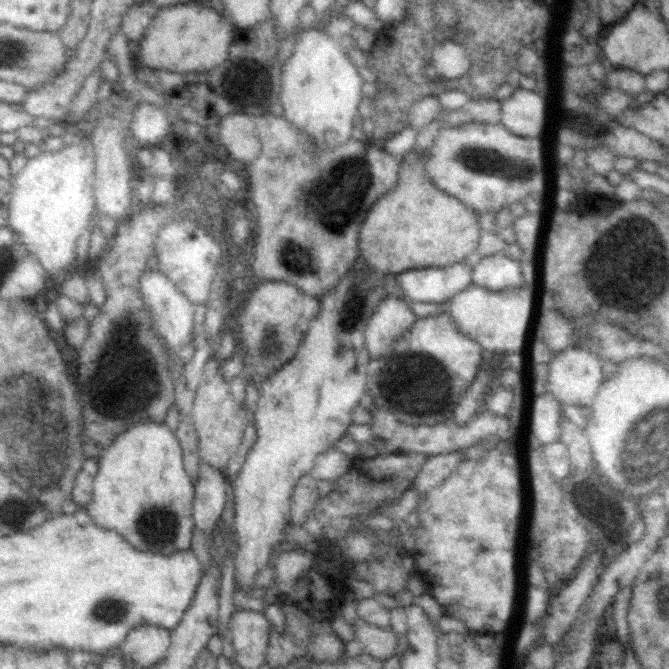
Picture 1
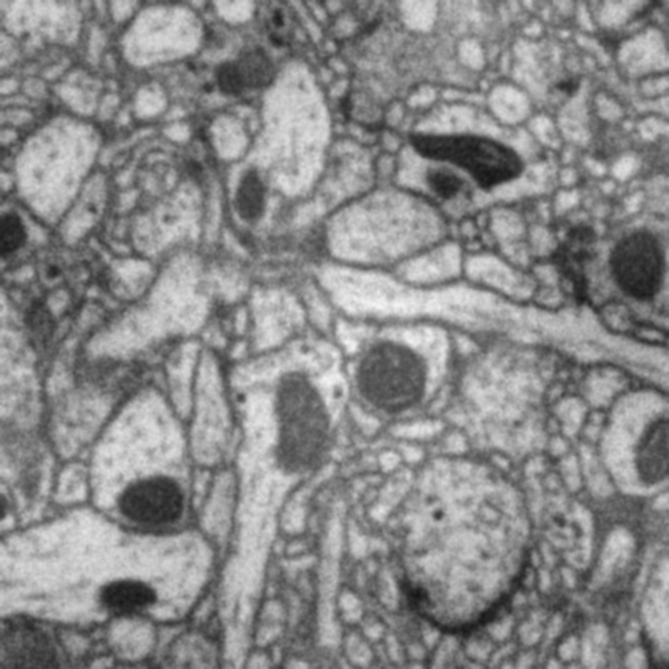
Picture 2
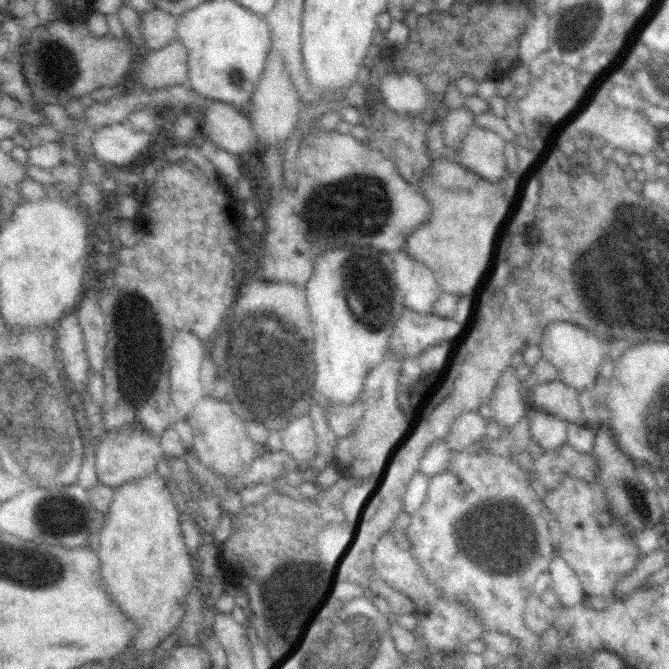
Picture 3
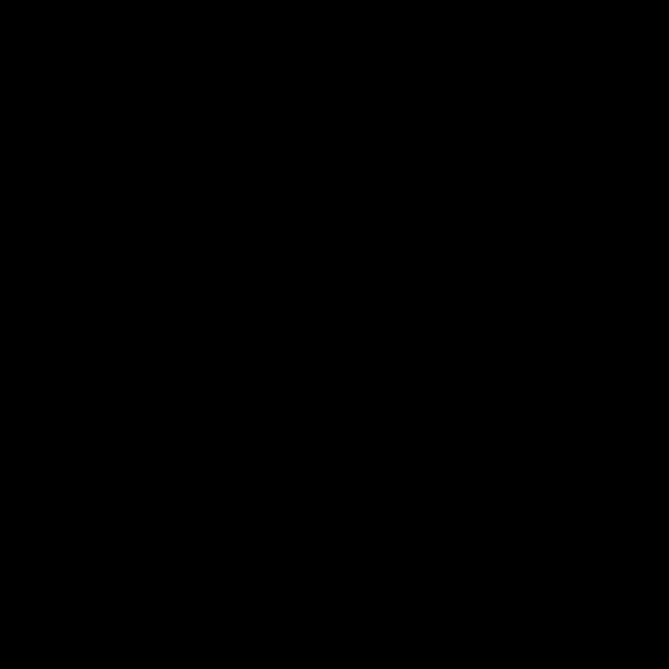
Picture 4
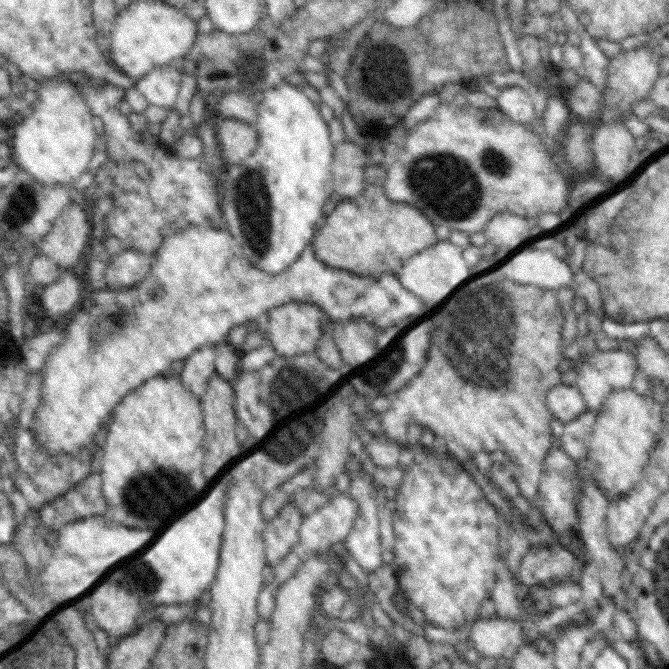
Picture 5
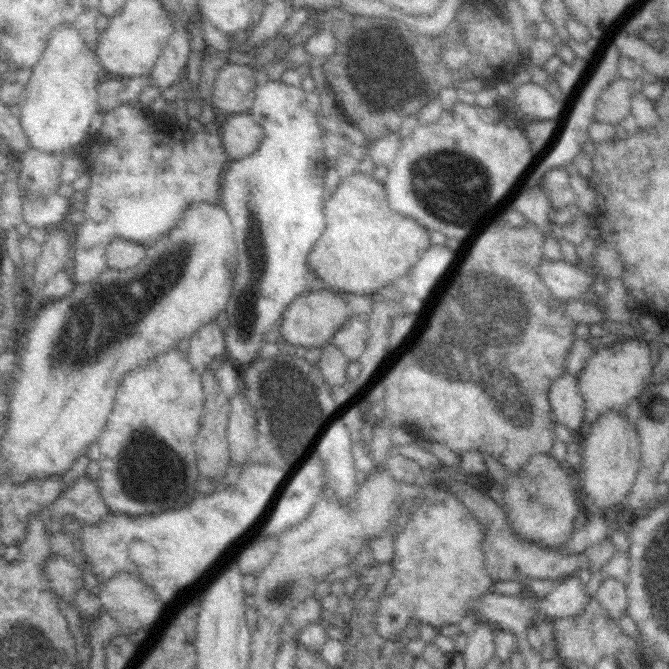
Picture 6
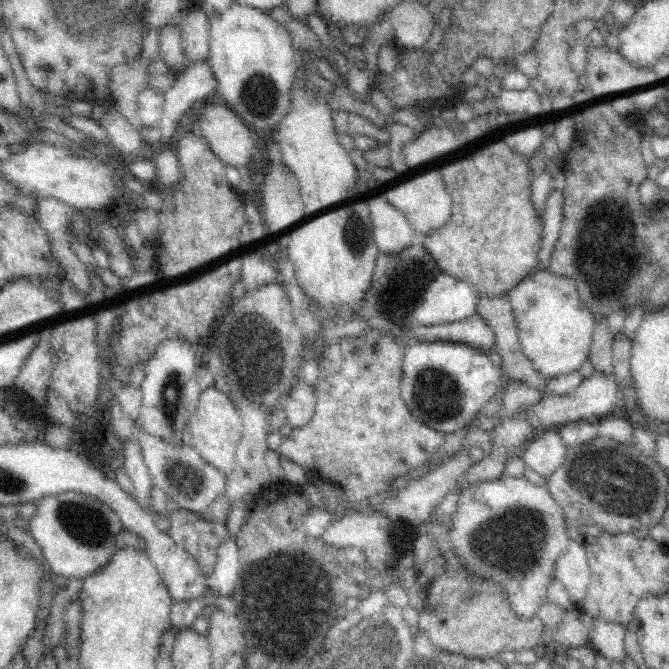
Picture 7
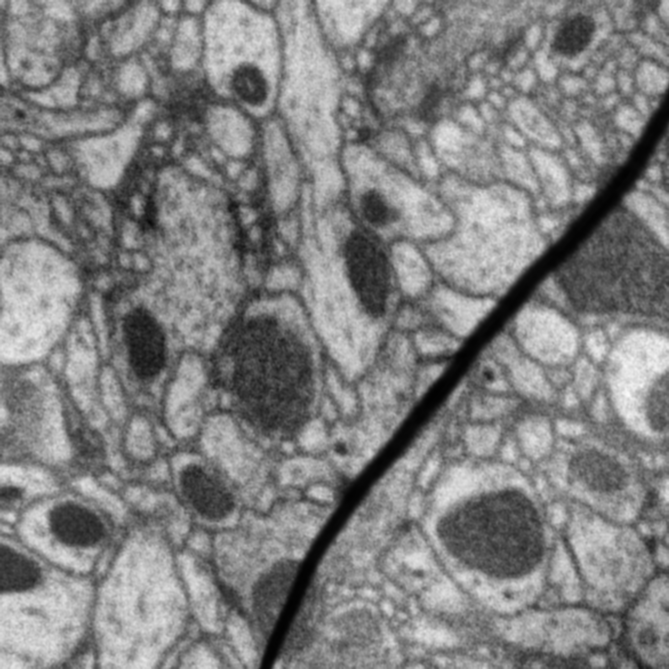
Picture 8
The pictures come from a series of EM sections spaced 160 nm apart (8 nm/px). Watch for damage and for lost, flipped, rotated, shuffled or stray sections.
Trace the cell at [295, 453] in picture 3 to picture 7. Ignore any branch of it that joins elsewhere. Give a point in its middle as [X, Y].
[301, 404]

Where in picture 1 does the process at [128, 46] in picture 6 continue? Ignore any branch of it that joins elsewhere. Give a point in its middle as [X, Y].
[186, 39]

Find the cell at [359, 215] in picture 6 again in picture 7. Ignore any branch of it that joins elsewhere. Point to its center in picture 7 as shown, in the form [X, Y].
[496, 238]

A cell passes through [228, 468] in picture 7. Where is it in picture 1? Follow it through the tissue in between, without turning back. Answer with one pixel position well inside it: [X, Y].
[219, 425]

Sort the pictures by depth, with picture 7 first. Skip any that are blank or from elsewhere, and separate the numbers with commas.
7, 8, 3, 1, 2, 5, 6

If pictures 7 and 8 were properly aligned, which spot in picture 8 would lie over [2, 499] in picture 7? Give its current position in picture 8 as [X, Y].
[12, 518]

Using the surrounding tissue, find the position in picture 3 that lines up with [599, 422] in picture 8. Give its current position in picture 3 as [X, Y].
[606, 428]

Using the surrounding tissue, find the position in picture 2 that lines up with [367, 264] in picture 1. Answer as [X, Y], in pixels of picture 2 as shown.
[351, 262]

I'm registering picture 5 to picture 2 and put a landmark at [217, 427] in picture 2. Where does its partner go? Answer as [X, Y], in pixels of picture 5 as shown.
[226, 439]

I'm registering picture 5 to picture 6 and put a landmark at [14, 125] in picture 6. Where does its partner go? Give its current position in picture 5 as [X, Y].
[12, 125]

